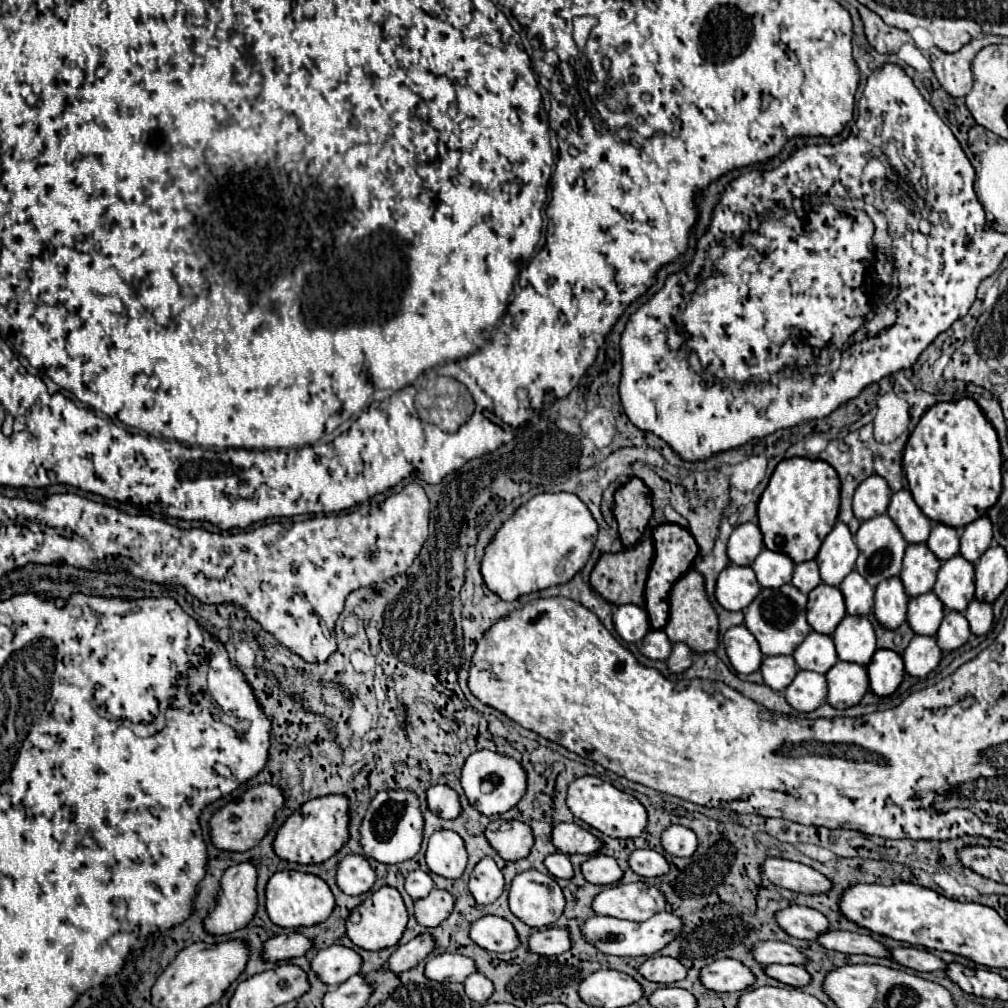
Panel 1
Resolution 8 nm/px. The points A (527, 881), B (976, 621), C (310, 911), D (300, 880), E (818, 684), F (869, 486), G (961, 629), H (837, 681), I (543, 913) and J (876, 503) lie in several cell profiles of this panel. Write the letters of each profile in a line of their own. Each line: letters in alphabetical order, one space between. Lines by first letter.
A I
B
C D
E
F J
G
H

